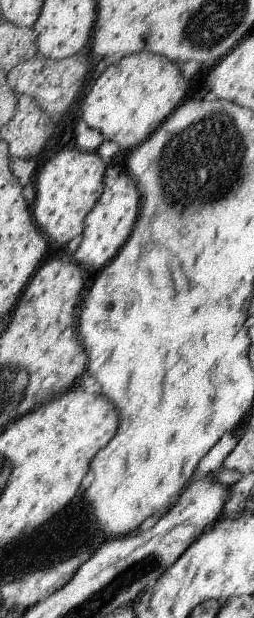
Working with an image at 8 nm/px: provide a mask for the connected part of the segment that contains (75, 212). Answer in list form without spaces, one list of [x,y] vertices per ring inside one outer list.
[[[67,147],[55,159],[49,160],[37,175],[38,198],[32,210],[36,223],[52,243],[55,241],[67,247],[79,235],[84,235],[88,215],[105,193],[107,166],[98,152]]]

